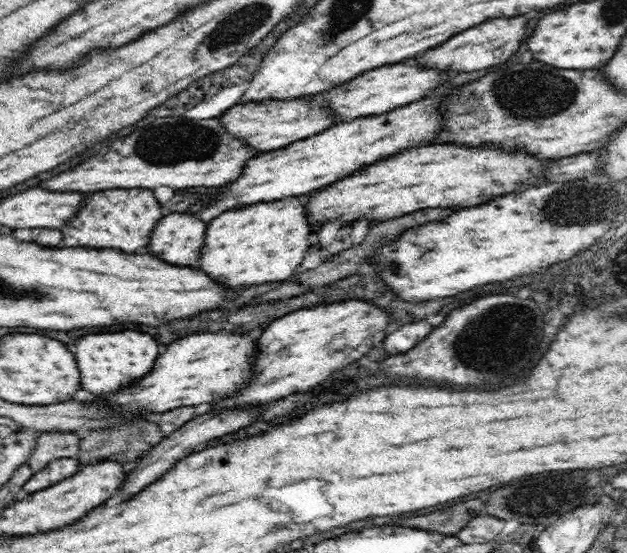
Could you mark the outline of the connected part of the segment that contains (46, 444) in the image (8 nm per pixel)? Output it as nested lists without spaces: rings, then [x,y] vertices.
[[[43,433],[37,439],[37,449],[33,451],[28,464],[33,474],[47,467],[50,461],[64,457],[78,457],[80,439],[75,433]]]

